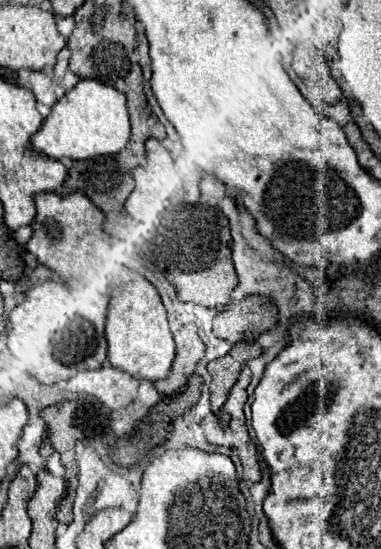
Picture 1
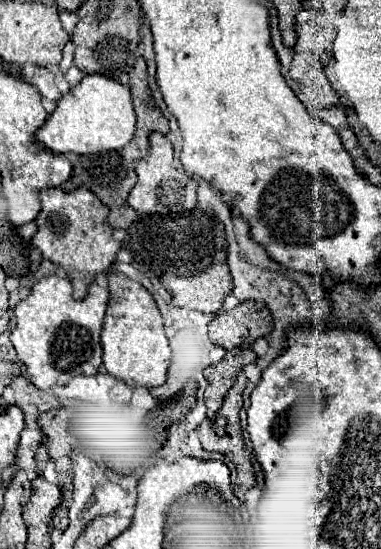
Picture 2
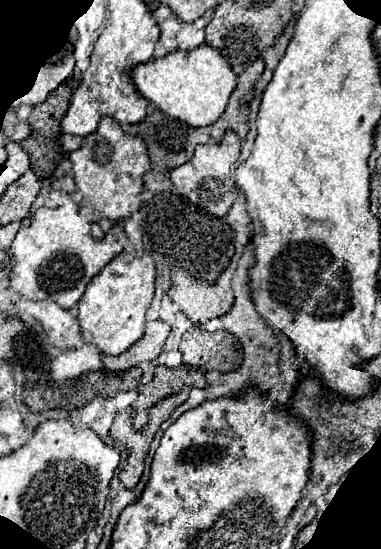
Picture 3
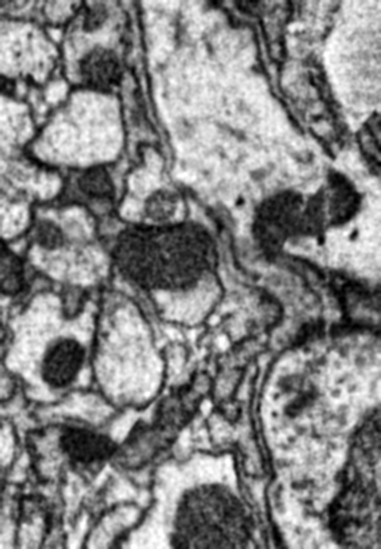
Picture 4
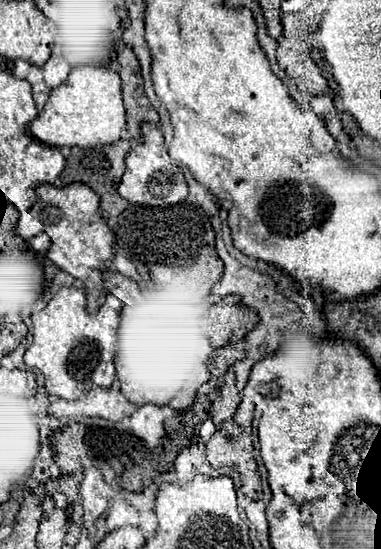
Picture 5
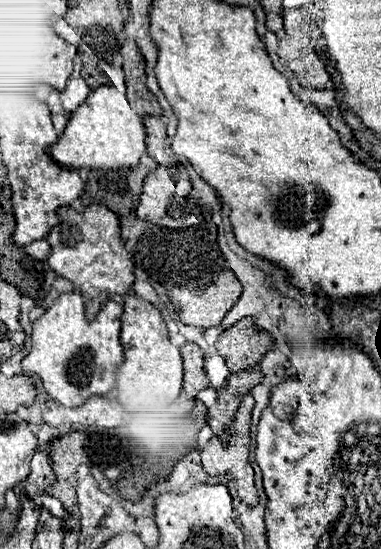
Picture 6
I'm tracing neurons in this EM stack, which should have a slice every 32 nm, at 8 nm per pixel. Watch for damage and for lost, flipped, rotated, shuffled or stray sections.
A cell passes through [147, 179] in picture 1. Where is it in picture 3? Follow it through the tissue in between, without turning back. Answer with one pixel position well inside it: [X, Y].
[205, 181]

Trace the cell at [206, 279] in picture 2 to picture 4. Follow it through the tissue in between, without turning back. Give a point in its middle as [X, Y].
[178, 265]

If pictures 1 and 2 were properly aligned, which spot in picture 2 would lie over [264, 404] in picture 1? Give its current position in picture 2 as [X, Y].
[260, 409]

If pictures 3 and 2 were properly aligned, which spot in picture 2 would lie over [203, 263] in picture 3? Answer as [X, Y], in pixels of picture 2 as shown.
[205, 256]

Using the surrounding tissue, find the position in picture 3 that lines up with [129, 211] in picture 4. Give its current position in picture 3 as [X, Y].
[182, 177]

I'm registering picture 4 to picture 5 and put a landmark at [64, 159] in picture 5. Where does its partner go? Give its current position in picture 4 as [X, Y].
[64, 180]

